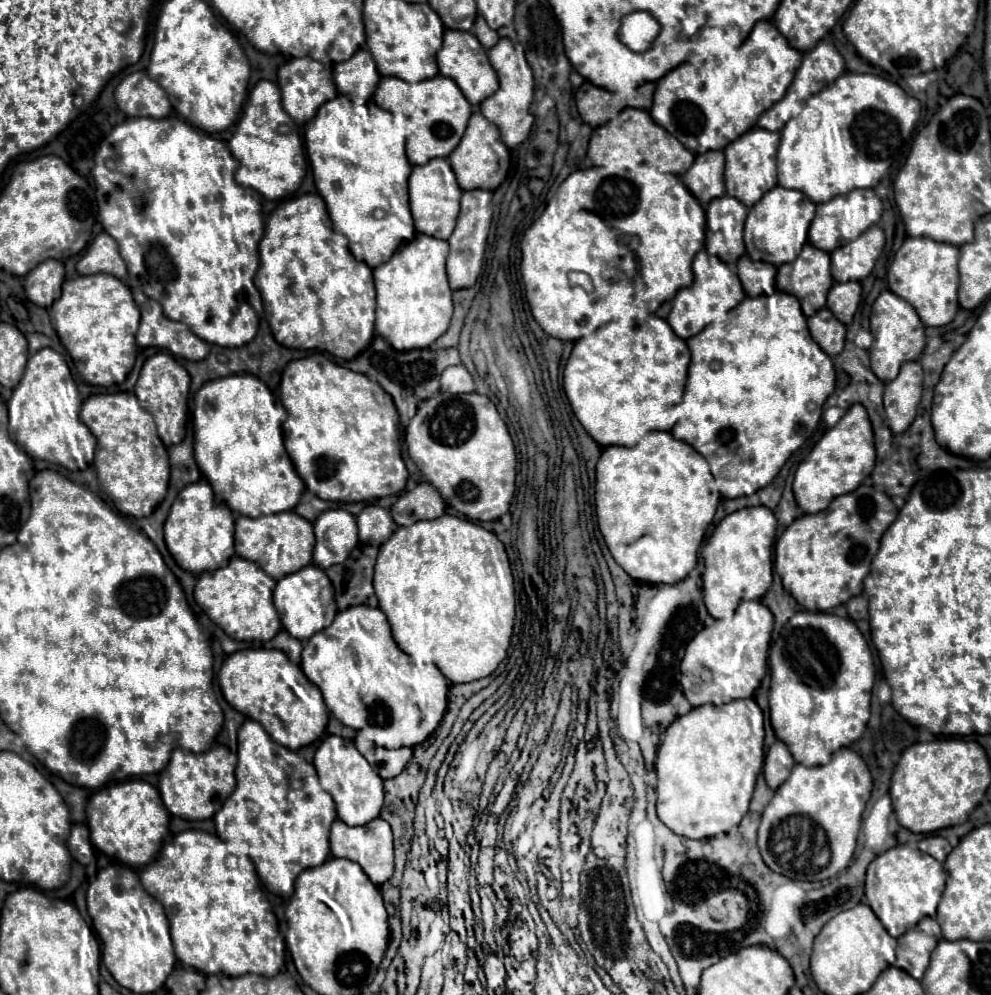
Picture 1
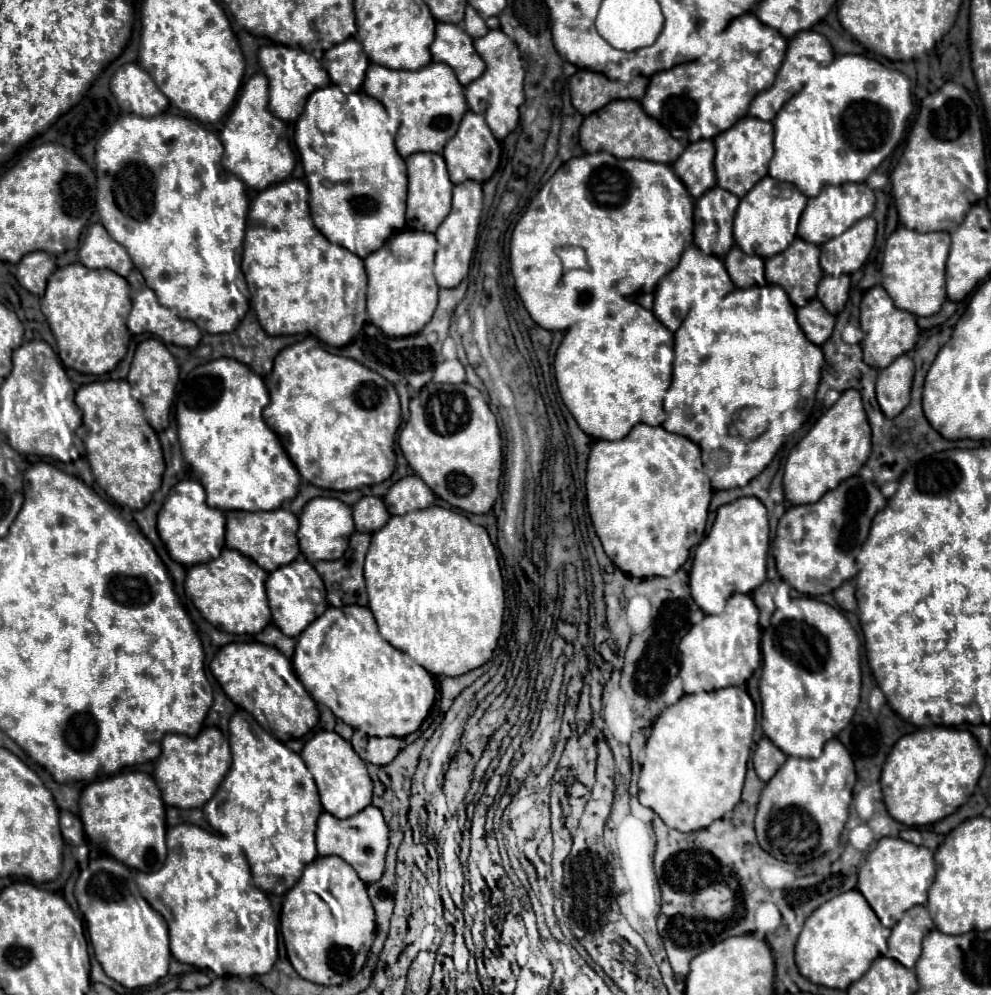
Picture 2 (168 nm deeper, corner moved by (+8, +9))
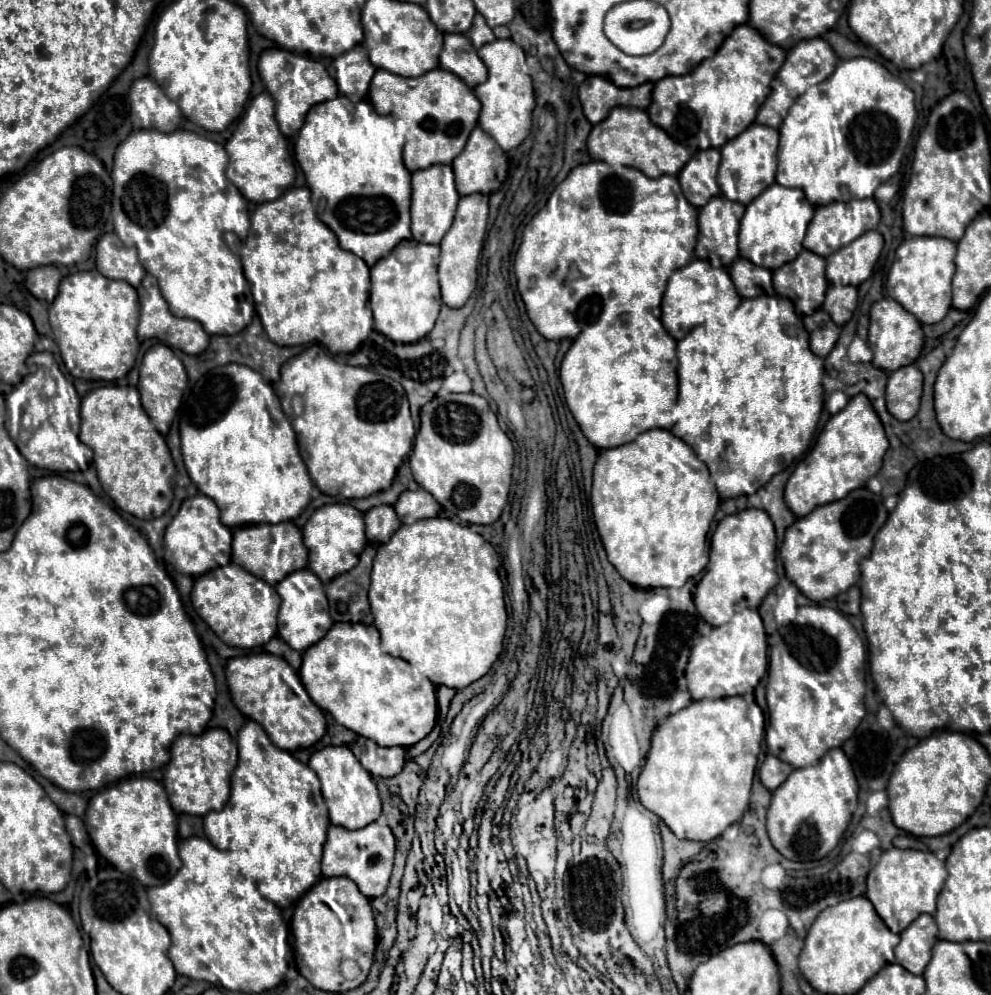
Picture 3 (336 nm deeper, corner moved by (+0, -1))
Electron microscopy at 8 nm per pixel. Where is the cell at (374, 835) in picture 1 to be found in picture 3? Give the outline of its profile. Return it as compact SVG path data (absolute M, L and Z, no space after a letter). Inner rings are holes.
M371 823L363 829L349 831L337 825L331 825L327 831L327 841L323 847L323 877L337 877L345 875L353 879L359 887L359 891L367 899L375 899L385 893L391 869L393 869L393 857L395 857L395 837L387 825Z

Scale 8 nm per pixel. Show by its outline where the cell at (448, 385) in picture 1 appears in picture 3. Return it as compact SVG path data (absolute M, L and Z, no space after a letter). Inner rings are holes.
M453 373L443 381L443 389L451 393L469 393L471 391L471 379L467 373Z

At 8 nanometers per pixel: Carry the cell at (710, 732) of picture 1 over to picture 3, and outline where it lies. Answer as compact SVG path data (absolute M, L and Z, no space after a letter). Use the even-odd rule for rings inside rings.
M753 694L691 701L691 705L669 715L663 725L655 729L645 767L641 769L637 781L639 801L645 809L659 815L679 839L717 839L729 825L739 821L743 817L743 811L749 807L751 783L764 733L765 716Z

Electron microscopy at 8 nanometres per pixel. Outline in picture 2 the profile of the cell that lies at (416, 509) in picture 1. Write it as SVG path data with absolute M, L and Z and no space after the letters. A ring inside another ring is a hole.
M409 475L393 483L383 501L391 515L405 515L409 511L431 507L435 503L435 495L423 483L423 479L419 479L417 475Z

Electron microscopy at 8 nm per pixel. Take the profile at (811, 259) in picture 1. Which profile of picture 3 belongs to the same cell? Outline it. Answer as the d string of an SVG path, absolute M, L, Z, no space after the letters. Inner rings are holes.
M803 249L795 261L775 269L772 275L775 292L795 303L797 313L811 315L823 305L827 291L823 257Z

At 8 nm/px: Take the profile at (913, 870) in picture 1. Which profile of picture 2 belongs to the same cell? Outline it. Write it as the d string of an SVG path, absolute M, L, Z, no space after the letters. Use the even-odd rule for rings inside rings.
M883 837L867 855L867 863L859 869L857 889L863 893L875 915L885 927L893 927L905 911L915 905L927 905L927 891L935 879L933 851L907 843L903 839Z

